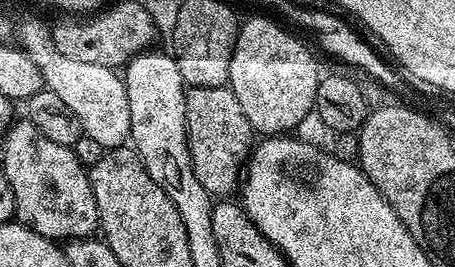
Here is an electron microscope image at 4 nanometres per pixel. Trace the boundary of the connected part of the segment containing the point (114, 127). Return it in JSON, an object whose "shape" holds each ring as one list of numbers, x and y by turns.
{"shape":[[25,16,16,21,16,43,39,66,44,87,65,103,75,118,79,118,84,135,95,138,106,150,120,148,129,140,131,110,127,102,124,79,114,69,95,66,95,62,75,62,55,50,52,27,37,16]]}

